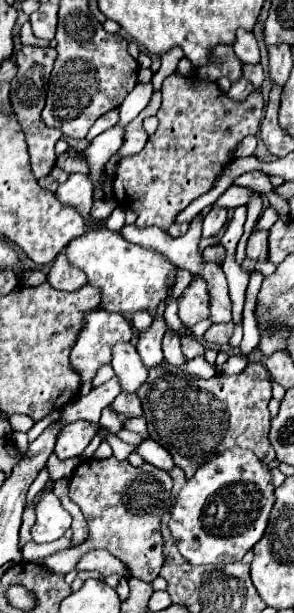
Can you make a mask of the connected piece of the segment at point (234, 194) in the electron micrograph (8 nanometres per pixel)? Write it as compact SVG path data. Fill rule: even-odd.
M228 187L228 191L214 203L216 207L224 207L224 209L236 209L240 205L246 205L248 199L250 199L252 191L250 189L244 189L244 187Z

